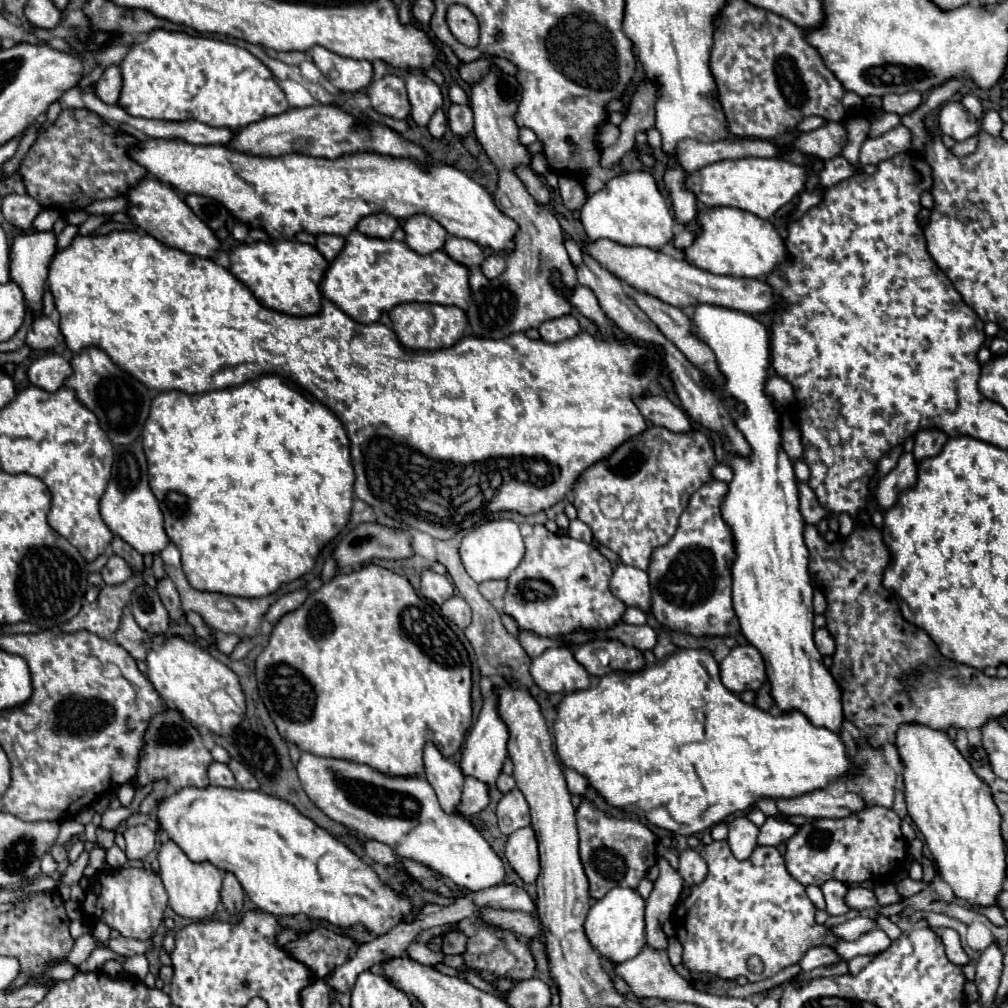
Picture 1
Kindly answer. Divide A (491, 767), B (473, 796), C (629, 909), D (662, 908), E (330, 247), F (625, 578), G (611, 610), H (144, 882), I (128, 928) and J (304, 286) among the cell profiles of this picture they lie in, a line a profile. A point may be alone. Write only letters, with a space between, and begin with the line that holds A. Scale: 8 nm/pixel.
A
B
C
D
E
F
G
H I
J

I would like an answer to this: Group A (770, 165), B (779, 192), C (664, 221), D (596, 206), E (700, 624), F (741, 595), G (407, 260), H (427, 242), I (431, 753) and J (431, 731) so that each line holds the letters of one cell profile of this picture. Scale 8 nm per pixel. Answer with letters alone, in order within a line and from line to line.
A B
C D
E
F
G
H
I
J

